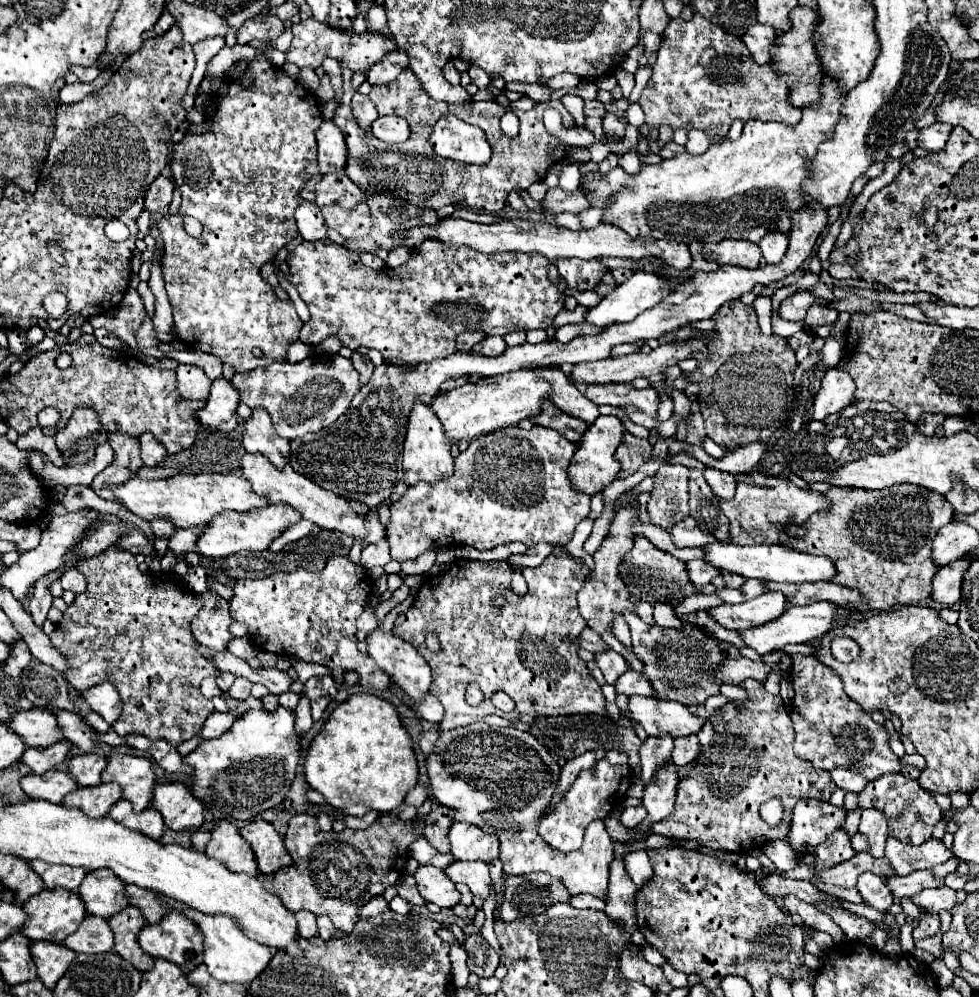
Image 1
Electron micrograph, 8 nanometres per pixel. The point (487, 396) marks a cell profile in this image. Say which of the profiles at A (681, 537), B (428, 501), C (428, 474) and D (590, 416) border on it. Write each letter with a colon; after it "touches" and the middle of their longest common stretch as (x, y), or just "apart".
A: apart
B: touches (493, 431)
C: touches (441, 424)
D: touches (545, 380)

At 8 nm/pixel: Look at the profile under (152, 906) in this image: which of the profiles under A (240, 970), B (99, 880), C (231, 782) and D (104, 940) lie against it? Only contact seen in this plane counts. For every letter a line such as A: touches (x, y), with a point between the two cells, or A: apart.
A: touches (166, 903)
B: touches (125, 894)
C: apart
D: apart

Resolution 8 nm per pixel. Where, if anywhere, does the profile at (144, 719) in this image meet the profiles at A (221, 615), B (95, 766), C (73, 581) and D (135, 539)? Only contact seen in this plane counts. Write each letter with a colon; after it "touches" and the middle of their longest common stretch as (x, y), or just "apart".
A: touches (191, 621)
B: apart
C: touches (85, 580)
D: touches (127, 550)

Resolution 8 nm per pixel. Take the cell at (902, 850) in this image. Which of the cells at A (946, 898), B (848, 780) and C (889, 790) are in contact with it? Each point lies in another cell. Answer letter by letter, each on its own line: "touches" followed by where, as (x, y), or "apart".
A: apart
B: apart
C: touches (909, 844)

